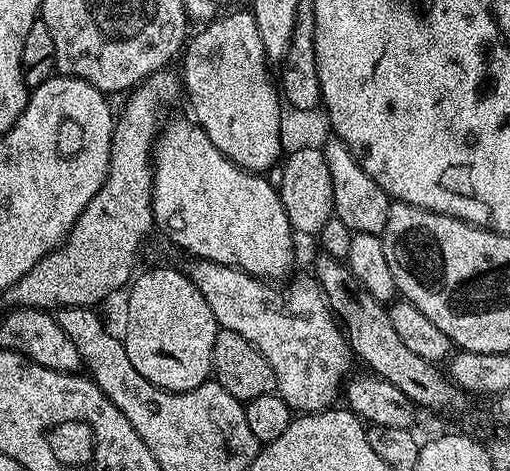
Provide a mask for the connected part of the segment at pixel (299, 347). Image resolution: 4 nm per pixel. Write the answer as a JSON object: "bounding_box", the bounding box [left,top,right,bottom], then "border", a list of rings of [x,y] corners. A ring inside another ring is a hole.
{"bounding_box":[189,259,353,415],"border":[[[200,259],[192,260],[190,263],[192,264],[191,269],[189,268],[191,281],[197,287],[197,291],[205,295],[205,303],[209,303],[219,328],[237,331],[241,339],[253,343],[253,347],[257,347],[257,351],[265,355],[277,379],[277,392],[285,399],[285,403],[292,411],[298,411],[303,415],[319,413],[322,409],[332,408],[338,402],[335,401],[338,397],[340,400],[341,390],[352,372],[350,371],[351,361],[353,362],[351,343],[334,312],[327,305],[323,288],[319,286],[314,276],[299,277],[292,285],[284,284],[282,286],[284,289],[279,290],[274,284],[228,265]]]}

